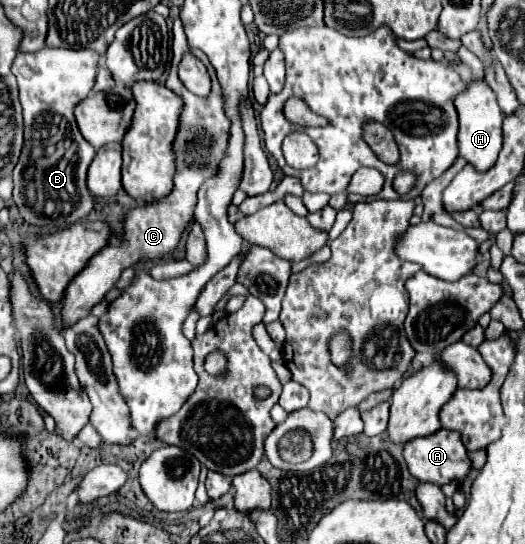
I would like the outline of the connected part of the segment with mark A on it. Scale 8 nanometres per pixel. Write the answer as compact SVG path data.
M440 428L440 432L436 432L432 436L422 436L420 440L410 440L408 444L404 444L404 460L406 460L412 476L416 476L422 482L432 482L438 486L448 484L458 478L464 480L472 468L472 462L462 444L460 432L452 432L446 428Z

